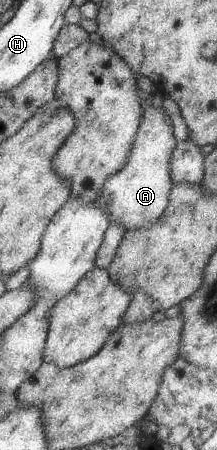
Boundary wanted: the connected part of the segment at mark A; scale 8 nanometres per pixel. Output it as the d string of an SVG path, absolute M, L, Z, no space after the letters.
M150 106L144 111L139 135L128 164L104 184L102 197L97 201L100 208L110 214L111 222L118 222L126 226L127 230L142 230L143 227L158 222L164 212L167 212L174 187L172 154L179 142L174 136L174 120L162 108Z

